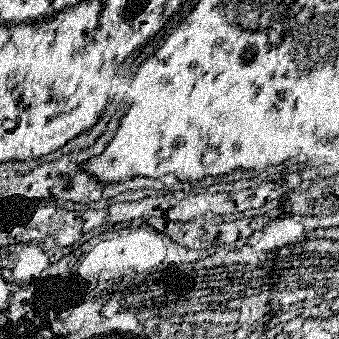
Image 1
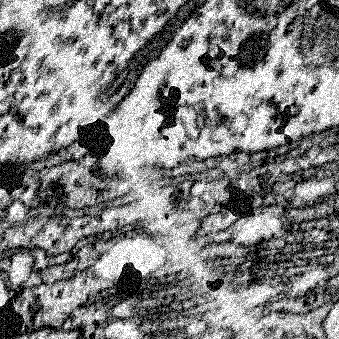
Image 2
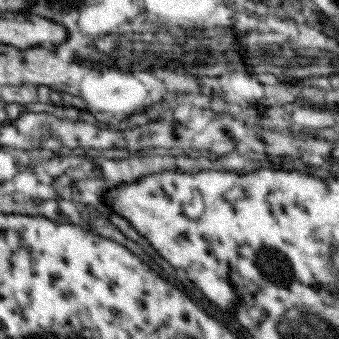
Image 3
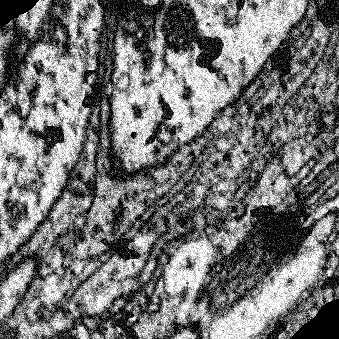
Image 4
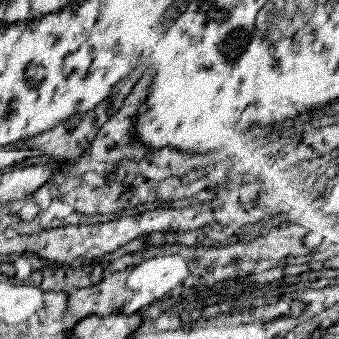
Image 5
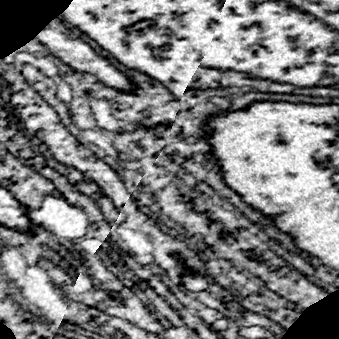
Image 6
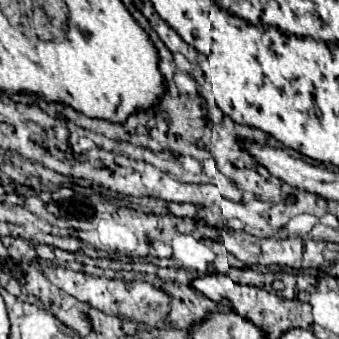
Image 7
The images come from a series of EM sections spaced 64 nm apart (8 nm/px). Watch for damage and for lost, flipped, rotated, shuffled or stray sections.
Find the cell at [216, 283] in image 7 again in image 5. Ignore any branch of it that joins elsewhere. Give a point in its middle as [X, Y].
[100, 334]

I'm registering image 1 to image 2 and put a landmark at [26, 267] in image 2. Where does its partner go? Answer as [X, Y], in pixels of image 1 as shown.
[31, 261]

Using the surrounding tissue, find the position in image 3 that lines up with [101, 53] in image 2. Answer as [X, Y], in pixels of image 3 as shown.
[124, 287]

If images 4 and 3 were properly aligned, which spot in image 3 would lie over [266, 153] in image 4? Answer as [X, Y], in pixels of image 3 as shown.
[250, 115]

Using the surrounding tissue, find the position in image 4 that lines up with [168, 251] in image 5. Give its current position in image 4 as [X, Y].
[188, 242]

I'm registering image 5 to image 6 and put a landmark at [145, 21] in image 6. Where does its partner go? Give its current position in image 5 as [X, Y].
[10, 92]

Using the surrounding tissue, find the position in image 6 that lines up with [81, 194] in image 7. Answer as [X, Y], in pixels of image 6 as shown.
[189, 248]

